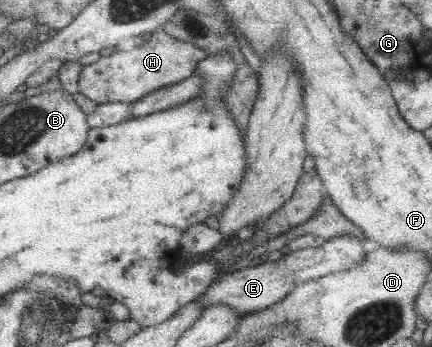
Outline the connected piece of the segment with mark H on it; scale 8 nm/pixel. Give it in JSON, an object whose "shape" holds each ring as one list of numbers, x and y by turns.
{"shape":[[157,30,147,36,145,42,139,42,136,48,126,51,109,51,103,54,100,60,83,67,81,76,78,80,79,93,87,98,93,99,98,104,106,102,127,102,134,103,136,100,143,98,146,94,161,89,163,86,177,84,185,81,185,78,193,75,200,63,208,58,208,53,195,44,183,42,169,36,169,34]]}

